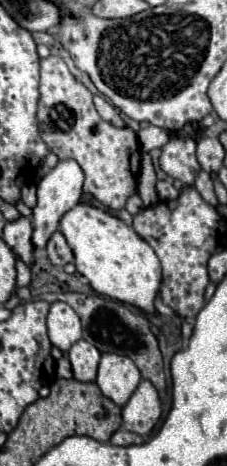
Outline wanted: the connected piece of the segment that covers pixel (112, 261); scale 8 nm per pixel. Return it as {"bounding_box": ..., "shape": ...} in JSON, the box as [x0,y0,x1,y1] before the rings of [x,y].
{"bounding_box":[59,204,161,312],"shape":[[[77,204],[59,224],[61,234],[75,254],[77,272],[83,274],[91,288],[113,300],[153,312],[153,300],[161,284],[161,266],[153,248],[123,220],[93,204]]]}

